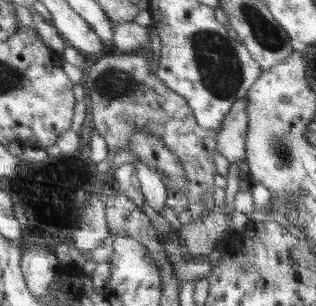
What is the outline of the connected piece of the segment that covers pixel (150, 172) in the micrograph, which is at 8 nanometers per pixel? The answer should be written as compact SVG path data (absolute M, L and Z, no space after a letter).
M136 160L138 175L142 182L142 187L148 204L163 216L163 208L168 204L170 188L163 180L160 172L146 162Z

